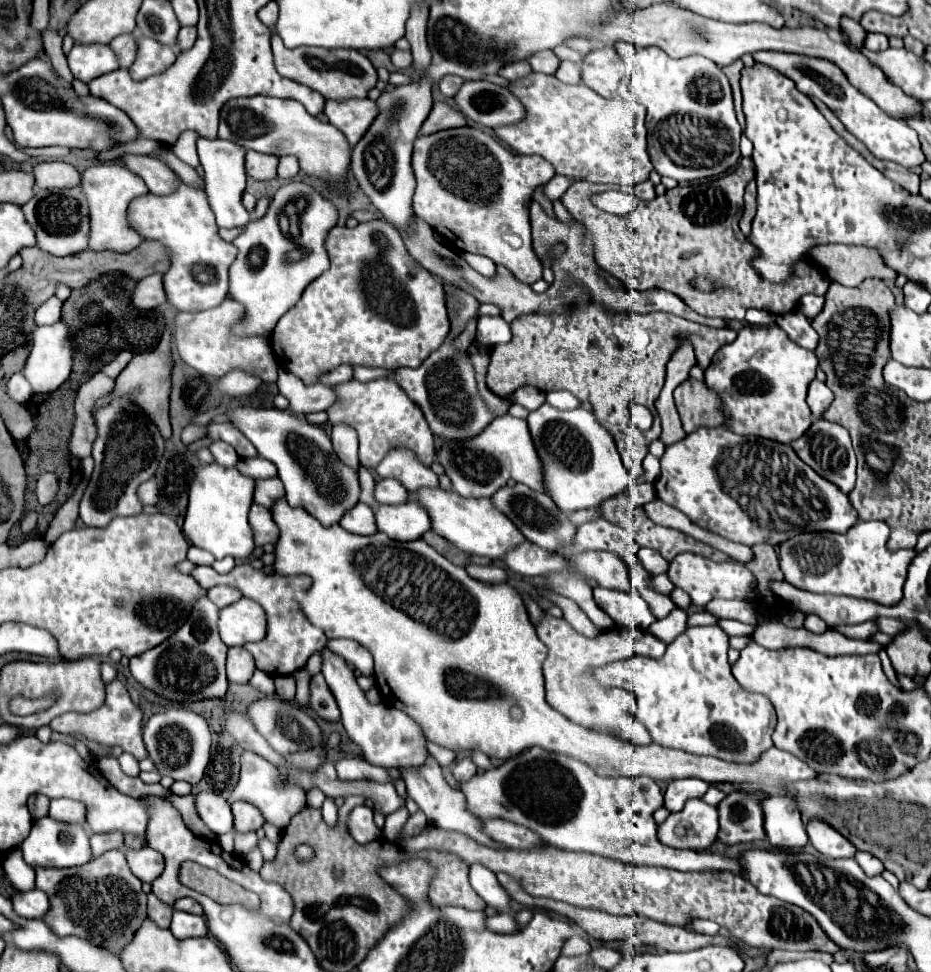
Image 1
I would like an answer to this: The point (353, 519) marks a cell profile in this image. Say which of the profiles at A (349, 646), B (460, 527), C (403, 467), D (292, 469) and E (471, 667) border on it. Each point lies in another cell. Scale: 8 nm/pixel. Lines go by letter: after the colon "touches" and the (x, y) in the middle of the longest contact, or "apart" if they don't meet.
A: apart
B: apart
C: apart
D: touches (345, 512)
E: touches (354, 532)

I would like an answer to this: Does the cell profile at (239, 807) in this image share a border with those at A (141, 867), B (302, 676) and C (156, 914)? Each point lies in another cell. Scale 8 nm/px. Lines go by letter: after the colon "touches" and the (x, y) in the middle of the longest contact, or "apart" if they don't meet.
A: apart
B: apart
C: apart

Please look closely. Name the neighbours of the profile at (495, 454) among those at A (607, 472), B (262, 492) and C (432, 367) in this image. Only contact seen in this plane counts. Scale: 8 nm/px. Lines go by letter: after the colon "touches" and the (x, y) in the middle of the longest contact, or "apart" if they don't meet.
A: touches (536, 453)
B: apart
C: touches (472, 436)

